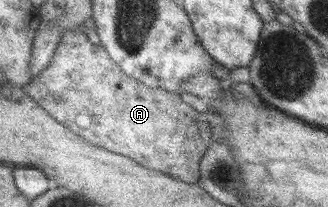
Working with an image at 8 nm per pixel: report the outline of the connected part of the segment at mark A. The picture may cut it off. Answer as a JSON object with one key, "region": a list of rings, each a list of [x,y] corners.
{"region":[[[85,29],[68,31],[59,41],[52,62],[23,89],[46,108],[58,122],[66,124],[70,130],[74,130],[78,136],[86,138],[88,142],[108,148],[110,152],[130,156],[136,162],[144,164],[146,168],[165,172],[172,178],[183,180],[188,184],[200,182],[200,163],[214,138],[214,128],[206,118],[207,114],[198,112],[188,102],[184,102],[178,92],[150,88],[128,76],[101,44],[96,44],[88,38]]]}

